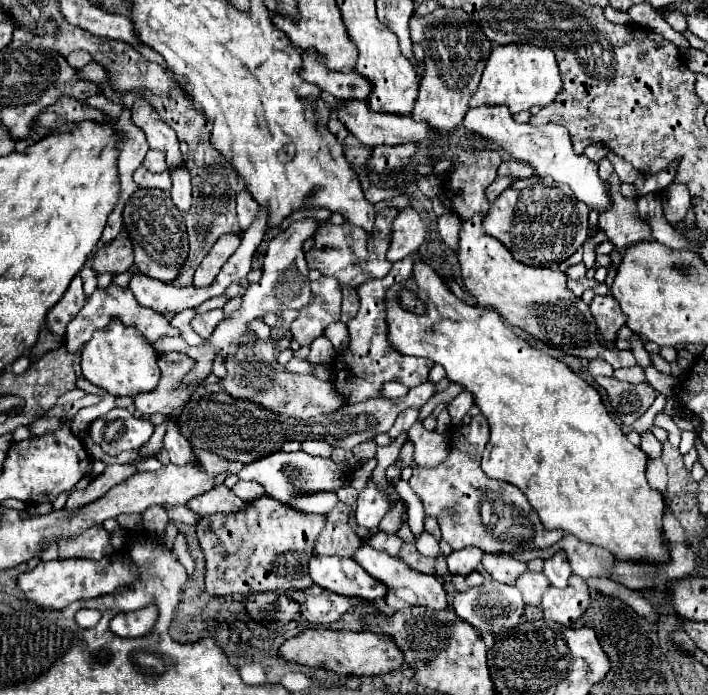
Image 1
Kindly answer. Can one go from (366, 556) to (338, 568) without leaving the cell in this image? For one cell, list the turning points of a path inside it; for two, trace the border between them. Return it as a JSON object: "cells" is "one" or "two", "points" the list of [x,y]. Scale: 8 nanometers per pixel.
{"cells":"two","points":[[354,558],[354,561],[357,561],[374,579],[386,584],[388,592],[385,599]]}

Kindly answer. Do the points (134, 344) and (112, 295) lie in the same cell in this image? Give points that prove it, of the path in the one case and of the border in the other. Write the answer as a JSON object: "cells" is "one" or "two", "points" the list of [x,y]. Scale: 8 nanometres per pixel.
{"cells":"two","points":[[98,331],[108,327],[112,321],[118,320],[127,328],[138,330],[139,334],[142,334],[143,338],[147,339],[147,342],[153,344]]}

